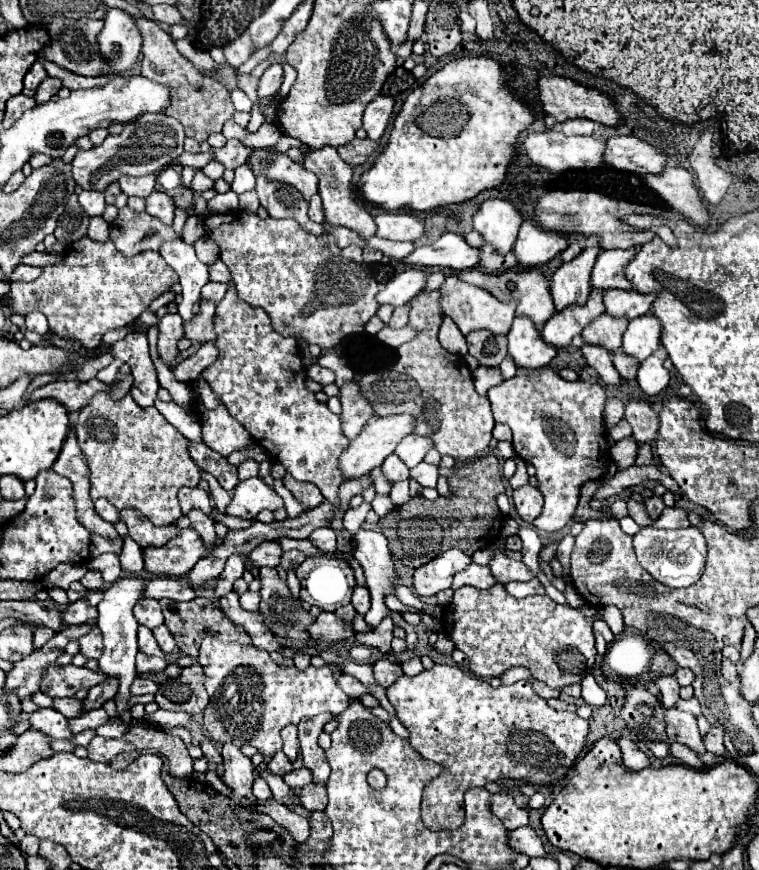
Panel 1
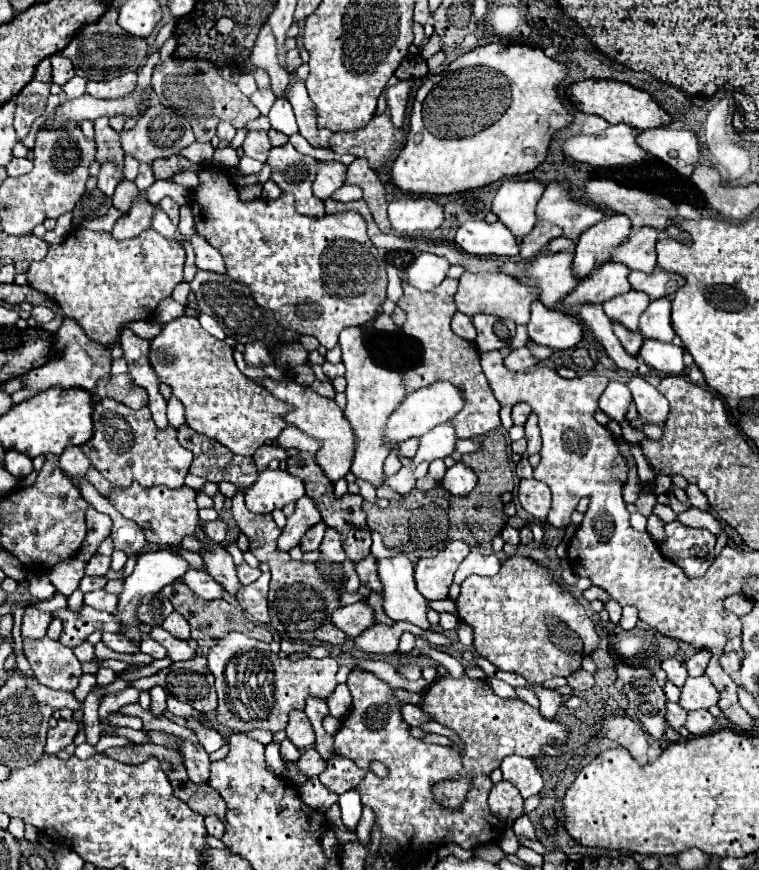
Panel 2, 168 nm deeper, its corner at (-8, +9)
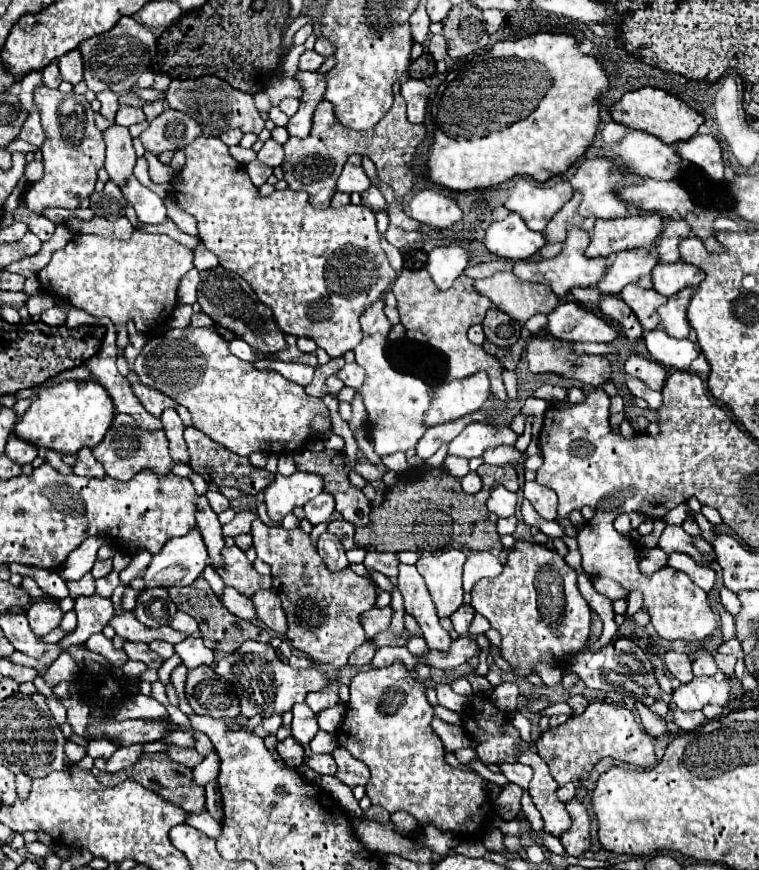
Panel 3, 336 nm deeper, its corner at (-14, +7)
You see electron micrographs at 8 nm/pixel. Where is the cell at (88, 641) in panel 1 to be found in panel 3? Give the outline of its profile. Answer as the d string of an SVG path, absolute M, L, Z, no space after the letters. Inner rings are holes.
M128 641L128 643L124 645L124 651L128 653L130 659L142 661L142 663L146 663L146 665L152 667L152 669L160 669L162 663L164 663L164 659L158 657L146 643L130 643L130 641Z

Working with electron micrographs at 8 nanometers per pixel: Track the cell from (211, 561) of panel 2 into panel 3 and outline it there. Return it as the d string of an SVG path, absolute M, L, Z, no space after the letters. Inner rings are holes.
M196 495L194 505L196 505L196 523L200 527L204 543L208 547L210 563L214 569L222 569L220 551L224 549L224 539L222 539L222 525L218 521L218 515L210 509L206 495Z

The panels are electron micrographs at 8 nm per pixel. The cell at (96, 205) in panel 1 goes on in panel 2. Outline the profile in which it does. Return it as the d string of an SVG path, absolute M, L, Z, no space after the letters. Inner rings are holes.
M102 163L100 173L98 173L98 189L106 197L112 197L118 183L120 183L120 173L116 171L116 167L112 163Z

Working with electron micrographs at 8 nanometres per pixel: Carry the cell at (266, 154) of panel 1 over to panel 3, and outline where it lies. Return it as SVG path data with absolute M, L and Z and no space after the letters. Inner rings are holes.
M352 155L338 179L338 191L342 193L364 193L372 181L362 169L362 155Z

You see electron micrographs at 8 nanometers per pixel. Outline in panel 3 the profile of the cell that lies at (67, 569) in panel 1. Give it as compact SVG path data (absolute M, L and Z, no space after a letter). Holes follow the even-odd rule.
M86 573L80 581L68 581L66 587L68 587L72 599L90 597L90 595L94 595L94 577L92 577L92 573Z

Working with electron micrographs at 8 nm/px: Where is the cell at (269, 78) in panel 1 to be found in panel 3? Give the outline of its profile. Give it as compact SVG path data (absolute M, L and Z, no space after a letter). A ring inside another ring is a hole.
M314 49L312 51L306 51L302 57L300 57L300 71L318 71L322 67L326 59L322 55L318 55Z

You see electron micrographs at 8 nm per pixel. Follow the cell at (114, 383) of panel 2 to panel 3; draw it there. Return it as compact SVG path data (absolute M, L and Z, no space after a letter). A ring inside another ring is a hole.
M134 383L132 389L134 389L134 395L140 399L140 403L146 407L146 411L150 411L154 417L160 417L162 411L168 409L168 407L172 407L172 409L178 407L176 401L172 401L172 399L166 397L164 393L156 391L156 389L150 389L150 387L146 387L146 385Z

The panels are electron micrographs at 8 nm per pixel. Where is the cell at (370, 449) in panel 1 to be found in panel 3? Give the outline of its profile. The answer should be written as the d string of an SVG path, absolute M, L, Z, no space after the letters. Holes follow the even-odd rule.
M484 371L474 377L446 381L436 387L436 399L426 413L426 425L446 423L484 407L490 397L490 379Z

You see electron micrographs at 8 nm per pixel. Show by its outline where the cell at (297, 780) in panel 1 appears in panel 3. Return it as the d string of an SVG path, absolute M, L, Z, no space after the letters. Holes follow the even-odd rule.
M310 755L306 759L308 767L314 769L320 775L334 775L336 773L336 761L332 755Z

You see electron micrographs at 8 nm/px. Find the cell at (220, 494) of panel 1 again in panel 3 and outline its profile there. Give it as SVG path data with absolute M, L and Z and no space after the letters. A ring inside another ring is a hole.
M256 519L252 525L252 537L258 559L272 569L274 591L282 599L290 625L286 633L290 645L306 653L314 667L330 679L324 689L308 693L306 697L308 707L318 713L338 703L340 671L348 663L348 655L366 641L360 615L376 605L376 591L350 567L346 567L342 573L326 571L326 565L322 565L316 551L316 543L300 527L286 531L282 527L266 527L260 519Z

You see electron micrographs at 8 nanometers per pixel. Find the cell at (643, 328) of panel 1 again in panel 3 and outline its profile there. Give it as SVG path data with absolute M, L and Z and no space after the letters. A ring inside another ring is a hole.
M686 287L680 289L678 293L674 293L666 305L662 305L662 309L658 309L658 315L662 319L662 329L666 329L666 333L670 333L670 337L676 339L684 339L690 333L690 323L686 317L686 309L688 303L694 295L696 287Z

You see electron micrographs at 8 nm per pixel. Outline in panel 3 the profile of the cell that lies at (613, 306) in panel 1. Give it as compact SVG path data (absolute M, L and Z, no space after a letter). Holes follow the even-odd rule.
M686 261L658 263L652 271L654 289L666 297L678 293L684 287L696 287L704 279L704 271Z

